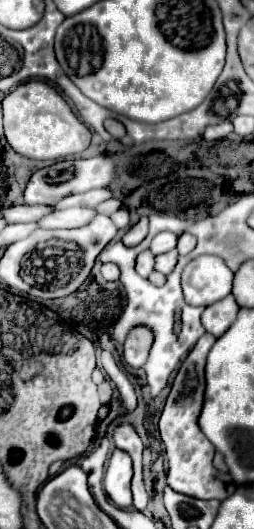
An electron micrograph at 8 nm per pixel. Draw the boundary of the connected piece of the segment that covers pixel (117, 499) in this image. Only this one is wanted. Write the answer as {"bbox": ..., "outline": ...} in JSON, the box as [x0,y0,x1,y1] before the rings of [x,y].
{"bbox":[104,449,132,507],"outline":[[[114,449],[108,471],[104,477],[104,489],[112,503],[118,507],[132,507],[132,495],[130,495],[130,481],[132,481],[132,459],[126,455],[126,451]]]}

